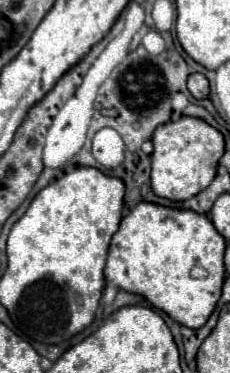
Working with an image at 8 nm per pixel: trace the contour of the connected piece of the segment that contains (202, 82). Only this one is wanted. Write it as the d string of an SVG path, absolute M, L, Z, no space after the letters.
M192 73L188 77L188 91L196 97L196 99L204 99L210 95L210 87L208 87L208 79L202 73Z

